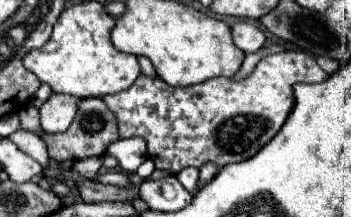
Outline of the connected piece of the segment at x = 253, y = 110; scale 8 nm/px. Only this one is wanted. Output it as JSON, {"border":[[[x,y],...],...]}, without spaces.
{"border":[[[282,51],[282,53],[272,53],[272,55],[262,57],[260,63],[256,65],[254,73],[252,73],[250,77],[246,77],[244,81],[234,81],[234,79],[228,79],[228,77],[214,77],[214,79],[210,79],[210,81],[206,81],[206,83],[200,83],[200,85],[192,85],[192,87],[172,87],[172,89],[170,89],[170,85],[166,85],[160,77],[150,79],[150,77],[146,77],[146,75],[140,75],[138,81],[136,81],[130,89],[120,91],[120,93],[114,93],[114,95],[106,95],[106,97],[102,97],[102,99],[104,99],[104,103],[108,105],[108,109],[110,109],[110,111],[116,115],[116,119],[118,119],[120,137],[124,137],[124,139],[126,139],[126,137],[142,137],[142,139],[146,141],[146,145],[148,145],[148,157],[154,161],[156,169],[164,169],[164,171],[176,175],[176,173],[180,173],[184,167],[202,167],[202,165],[208,163],[208,161],[210,161],[210,163],[216,163],[218,167],[224,167],[224,165],[228,165],[228,163],[240,163],[240,161],[250,159],[250,157],[252,157],[254,153],[258,153],[268,141],[274,139],[274,135],[280,131],[280,127],[284,125],[286,117],[290,115],[290,111],[292,111],[292,107],[294,107],[294,91],[292,91],[292,87],[294,87],[296,83],[322,83],[322,81],[326,81],[326,79],[328,79],[328,73],[322,71],[322,69],[318,67],[314,55],[304,53],[304,51]]]}

